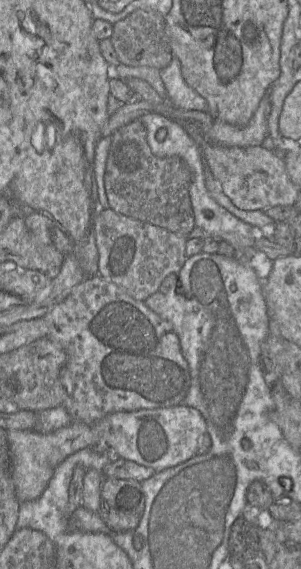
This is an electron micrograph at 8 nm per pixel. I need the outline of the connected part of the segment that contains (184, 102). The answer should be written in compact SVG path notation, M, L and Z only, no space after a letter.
M172 57L170 64L160 70L160 77L167 91L167 99L175 107L208 112L207 101L185 82L178 58Z

